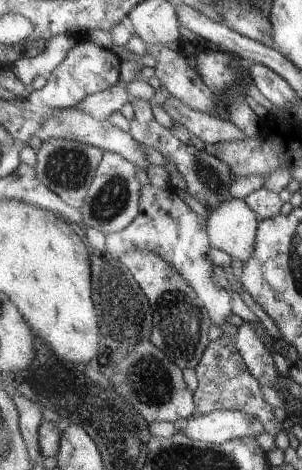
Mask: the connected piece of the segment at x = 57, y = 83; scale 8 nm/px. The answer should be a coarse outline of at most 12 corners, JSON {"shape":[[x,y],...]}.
{"shape":[[80,39],[28,99],[74,108],[115,87],[123,61]]}

